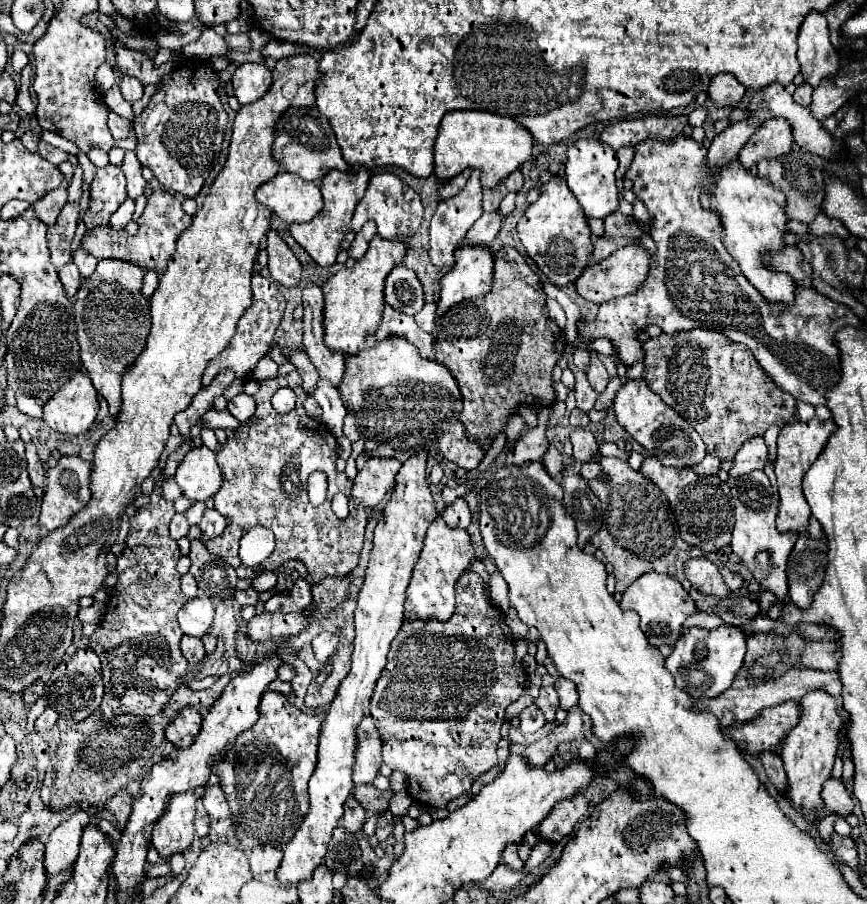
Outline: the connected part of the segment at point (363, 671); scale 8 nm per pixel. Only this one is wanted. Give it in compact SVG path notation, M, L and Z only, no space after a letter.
M409 456L397 478L395 490L383 508L383 514L375 528L371 560L367 566L363 588L357 596L357 610L355 610L355 650L353 650L353 666L349 676L341 682L339 694L335 696L321 728L319 738L319 764L309 780L309 814L297 828L295 836L287 842L283 850L283 862L277 870L277 878L285 884L299 884L311 878L313 870L323 862L327 852L329 840L333 830L343 816L343 804L353 790L353 764L355 764L355 750L357 750L357 736L355 728L367 714L369 700L373 696L375 682L381 676L381 670L387 664L389 646L403 624L403 602L405 590L411 580L411 572L419 560L423 540L427 534L429 524L437 518L435 502L429 492L427 472L425 472L427 456Z

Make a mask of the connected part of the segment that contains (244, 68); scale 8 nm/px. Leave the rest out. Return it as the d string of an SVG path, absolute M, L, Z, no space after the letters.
M241 64L233 74L233 90L241 104L251 104L263 98L271 88L271 70L263 64Z

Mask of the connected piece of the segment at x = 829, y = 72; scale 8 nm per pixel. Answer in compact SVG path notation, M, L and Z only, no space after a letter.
M811 12L805 18L799 32L797 60L801 64L801 74L805 76L805 82L813 88L817 88L821 80L837 76L841 56L829 42L827 20L823 14Z

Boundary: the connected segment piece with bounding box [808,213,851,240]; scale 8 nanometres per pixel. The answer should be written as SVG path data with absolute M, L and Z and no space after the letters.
M823 213L808 224L809 232L815 236L835 235L845 240L850 237L850 232L839 220L827 218Z

